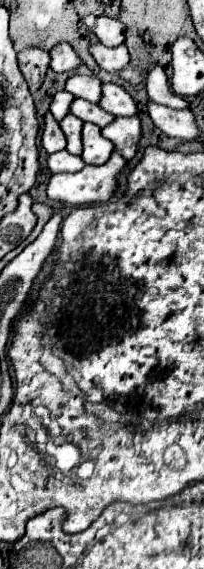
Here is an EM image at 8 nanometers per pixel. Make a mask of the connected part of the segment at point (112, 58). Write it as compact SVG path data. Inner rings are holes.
M96 42L96 44L92 44L88 48L88 52L96 60L96 64L100 68L104 68L106 72L120 72L130 60L128 58L128 50L126 50L124 44L122 46L114 46L114 48L106 48L100 42Z

